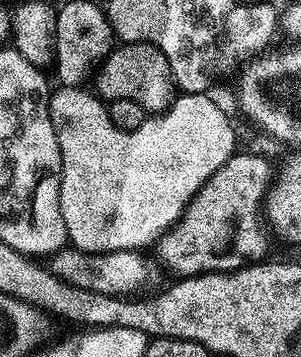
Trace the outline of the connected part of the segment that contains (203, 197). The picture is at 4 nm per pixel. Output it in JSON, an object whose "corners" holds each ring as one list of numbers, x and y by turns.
{"corners":[[234,152,227,163,223,163,207,183,203,183,200,191,189,200,189,206,182,211,181,218,156,242,155,250,162,263,177,273,173,275,178,278,198,277,201,273,229,273,233,269,242,269,244,265,260,262,266,256,263,202,271,184,271,169,269,173,268,163,259,154,241,152]]}

